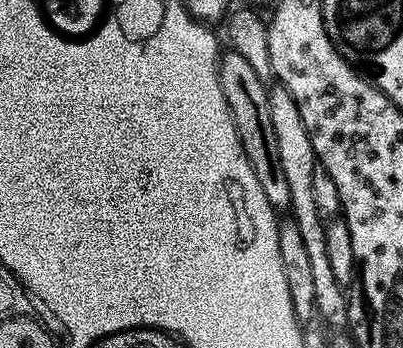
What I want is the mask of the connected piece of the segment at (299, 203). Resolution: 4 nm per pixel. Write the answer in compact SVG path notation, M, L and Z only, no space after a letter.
M281 85L270 88L267 96L273 113L273 133L277 133L277 150L281 152L278 170L283 171L283 179L287 182L287 195L291 198L290 214L295 220L297 229L301 229L301 241L305 241L305 253L309 253L309 270L313 272L313 293L315 294L315 310L318 318L324 319L331 327L343 327L347 323L347 295L342 284L333 277L329 266L329 253L325 253L325 223L317 213L317 205L313 202L313 173L317 166L313 141L309 141L309 133L305 129L305 121L301 121L301 113L297 109L297 101Z

